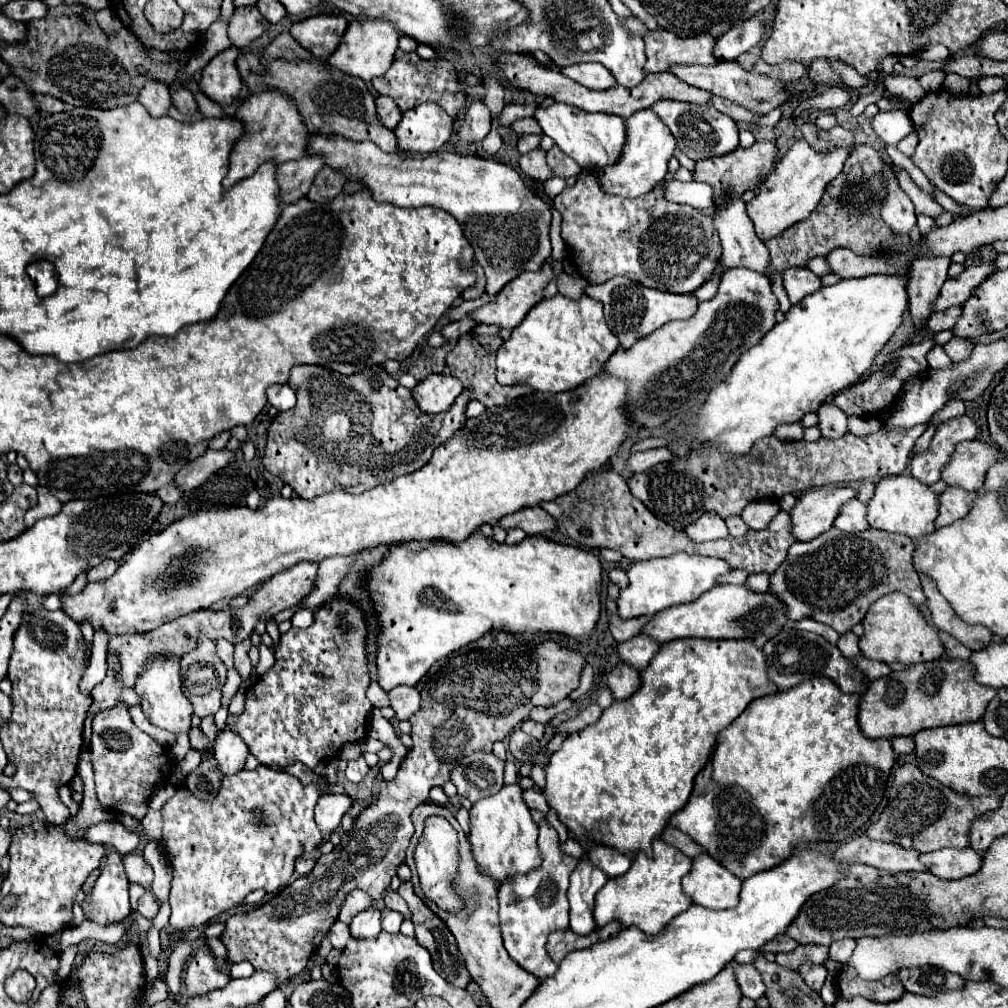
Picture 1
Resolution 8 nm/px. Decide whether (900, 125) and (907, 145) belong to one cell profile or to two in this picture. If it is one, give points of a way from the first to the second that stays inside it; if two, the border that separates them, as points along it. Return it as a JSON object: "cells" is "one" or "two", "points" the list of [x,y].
{"cells":"two","points":[[897,146],[897,144],[902,139],[904,139],[906,135],[909,135],[910,133],[914,132]]}

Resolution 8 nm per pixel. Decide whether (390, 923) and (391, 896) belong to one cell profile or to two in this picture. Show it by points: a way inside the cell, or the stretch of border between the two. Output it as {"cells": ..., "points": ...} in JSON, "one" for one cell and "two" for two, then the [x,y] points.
{"cells":"two","points":[[382,906],[386,906],[388,907],[388,909],[393,909],[394,911],[400,912],[405,918]]}

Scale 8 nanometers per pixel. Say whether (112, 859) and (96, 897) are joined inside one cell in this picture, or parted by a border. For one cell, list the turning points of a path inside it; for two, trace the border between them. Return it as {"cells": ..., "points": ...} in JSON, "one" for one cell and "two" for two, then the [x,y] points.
{"cells":"one","points":[[106,873]]}

